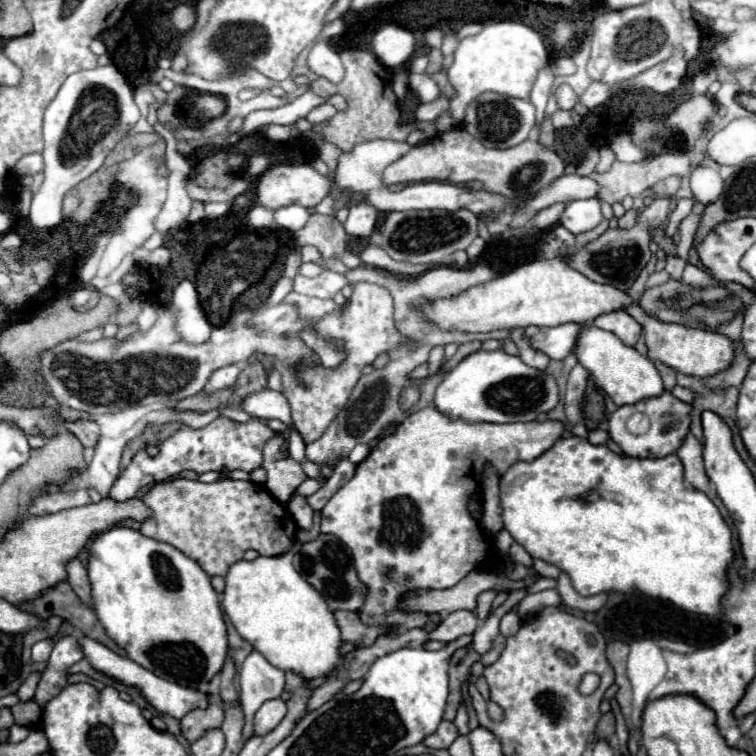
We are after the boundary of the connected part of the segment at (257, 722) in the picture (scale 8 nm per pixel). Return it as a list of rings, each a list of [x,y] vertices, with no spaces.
[[[282,699],[266,701],[254,715],[254,735],[270,733],[286,715],[286,703]]]

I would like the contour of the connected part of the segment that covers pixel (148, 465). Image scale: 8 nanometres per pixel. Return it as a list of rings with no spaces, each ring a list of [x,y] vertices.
[[[218,417],[202,429],[182,427],[174,435],[170,435],[158,443],[158,455],[150,457],[144,449],[140,449],[132,457],[132,463],[124,469],[122,477],[110,489],[110,499],[128,501],[136,495],[138,489],[152,485],[152,483],[162,483],[174,475],[178,475],[180,471],[188,471],[188,469],[196,471],[198,475],[206,473],[206,471],[222,471],[222,469],[252,471],[262,465],[264,443],[276,435],[278,433],[274,429],[270,429],[266,421],[262,421],[258,417],[252,417],[244,423],[236,423],[232,419]]]

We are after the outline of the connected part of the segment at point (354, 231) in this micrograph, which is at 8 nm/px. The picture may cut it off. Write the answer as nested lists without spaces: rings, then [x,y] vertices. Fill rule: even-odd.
[[[356,203],[344,223],[344,229],[352,237],[368,237],[378,221],[378,211],[370,203]]]

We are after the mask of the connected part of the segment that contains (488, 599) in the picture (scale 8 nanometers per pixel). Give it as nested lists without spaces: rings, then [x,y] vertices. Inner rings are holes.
[[[484,591],[482,595],[478,595],[478,609],[476,609],[476,615],[478,615],[480,619],[486,619],[486,617],[488,617],[488,609],[490,609],[494,597],[496,597],[496,591]]]

